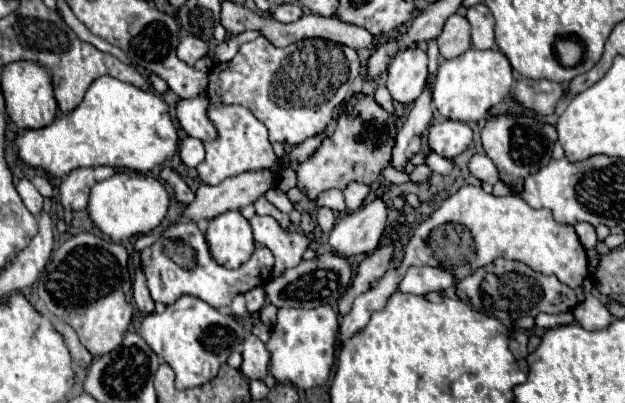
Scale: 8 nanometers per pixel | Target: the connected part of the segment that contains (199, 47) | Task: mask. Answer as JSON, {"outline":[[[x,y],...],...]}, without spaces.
{"outline":[[[187,36],[187,38],[183,38],[183,40],[179,42],[179,46],[177,46],[177,56],[179,56],[185,64],[189,64],[189,66],[193,66],[199,58],[203,58],[203,56],[207,56],[207,54],[209,54],[207,42],[203,42],[203,40],[197,38],[197,36]]]}

